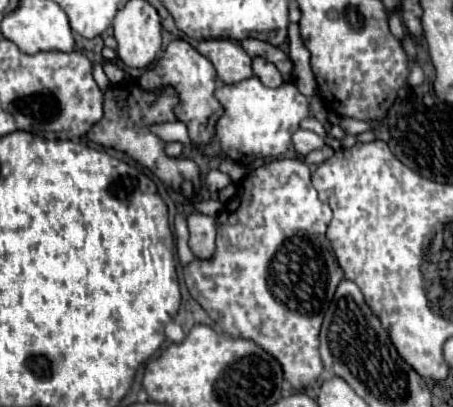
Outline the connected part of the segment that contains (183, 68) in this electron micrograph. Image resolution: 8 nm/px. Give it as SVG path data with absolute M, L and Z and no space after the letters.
M172 40L166 46L166 50L162 52L160 60L154 64L154 68L146 70L140 76L138 84L144 90L156 90L160 86L174 86L180 96L180 104L176 106L176 116L178 116L178 120L182 120L188 126L190 140L194 144L208 144L212 140L216 120L222 116L224 108L214 98L216 70L212 66L212 62L208 62L202 54L198 54L192 48L192 44L188 44L186 40Z

